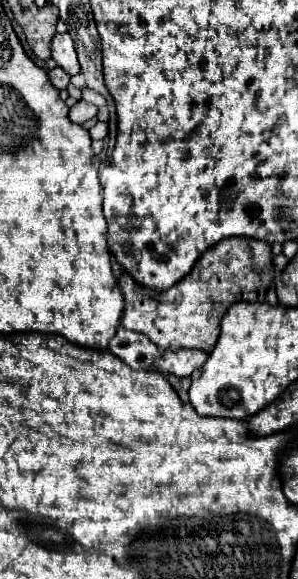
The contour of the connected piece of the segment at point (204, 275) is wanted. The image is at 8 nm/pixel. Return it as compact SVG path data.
M232 237L220 241L204 253L194 269L174 287L164 293L144 289L124 275L120 287L124 293L124 315L122 325L130 331L144 333L152 343L164 351L176 349L202 349L210 353L220 335L220 319L228 307L240 297L250 297L250 301L264 303L266 291L274 281L272 247L260 239Z

